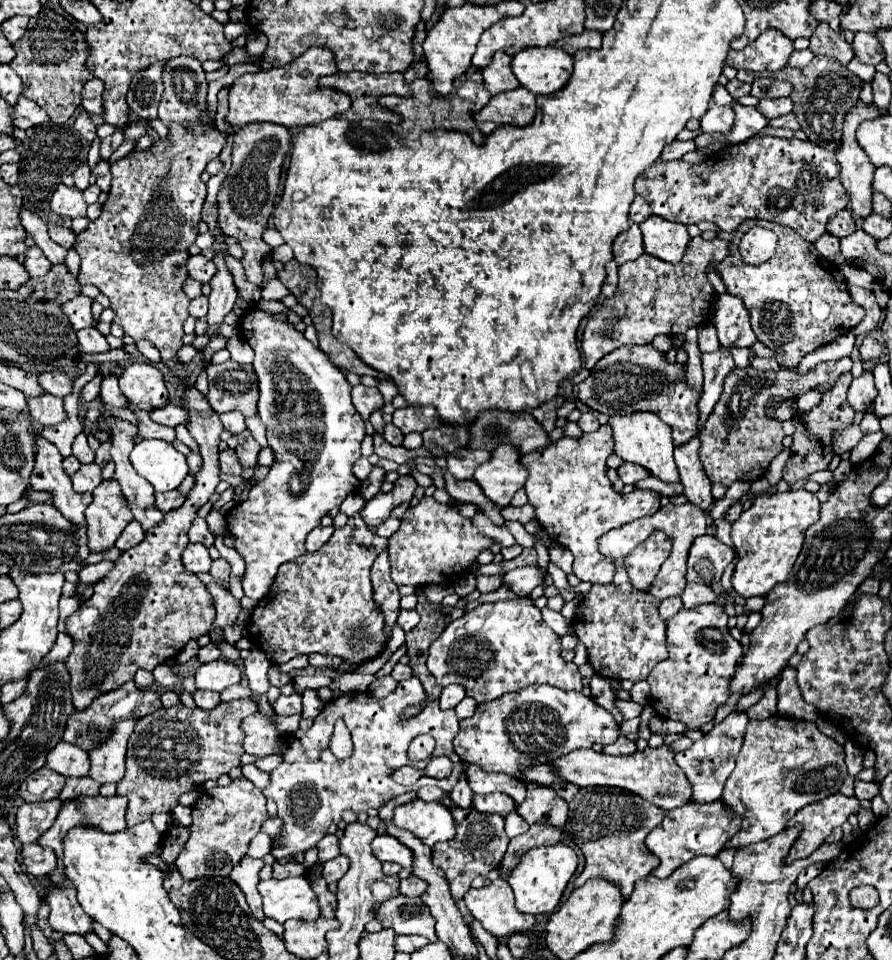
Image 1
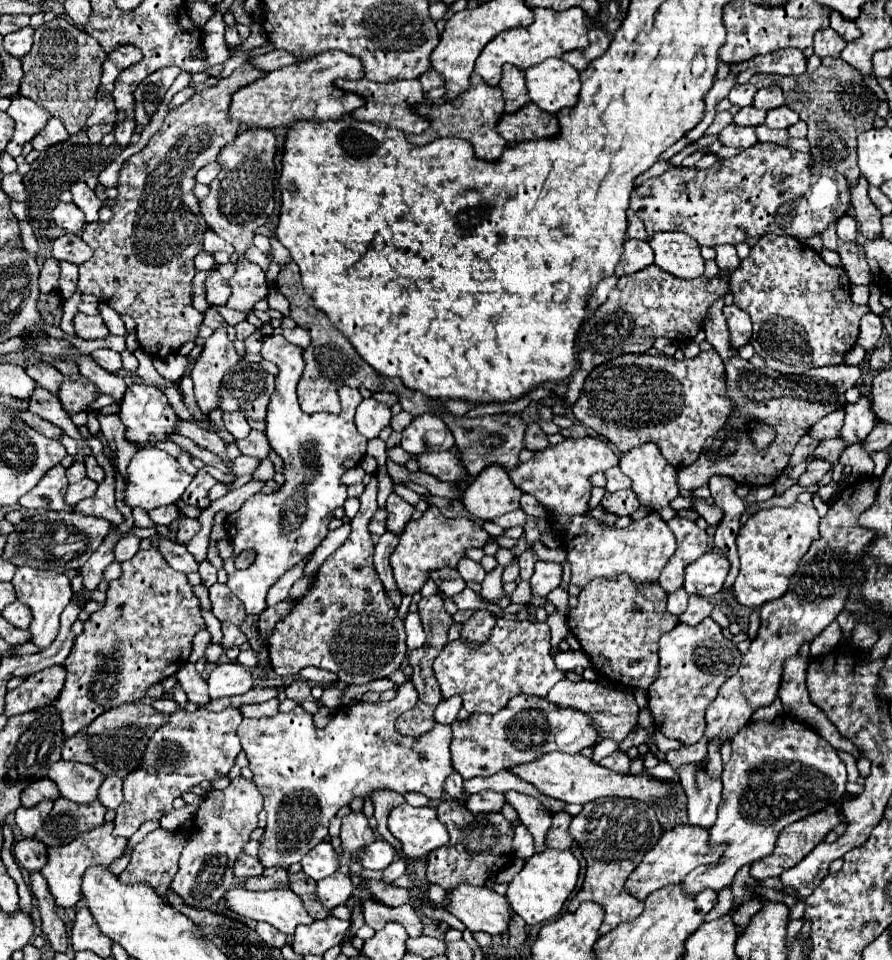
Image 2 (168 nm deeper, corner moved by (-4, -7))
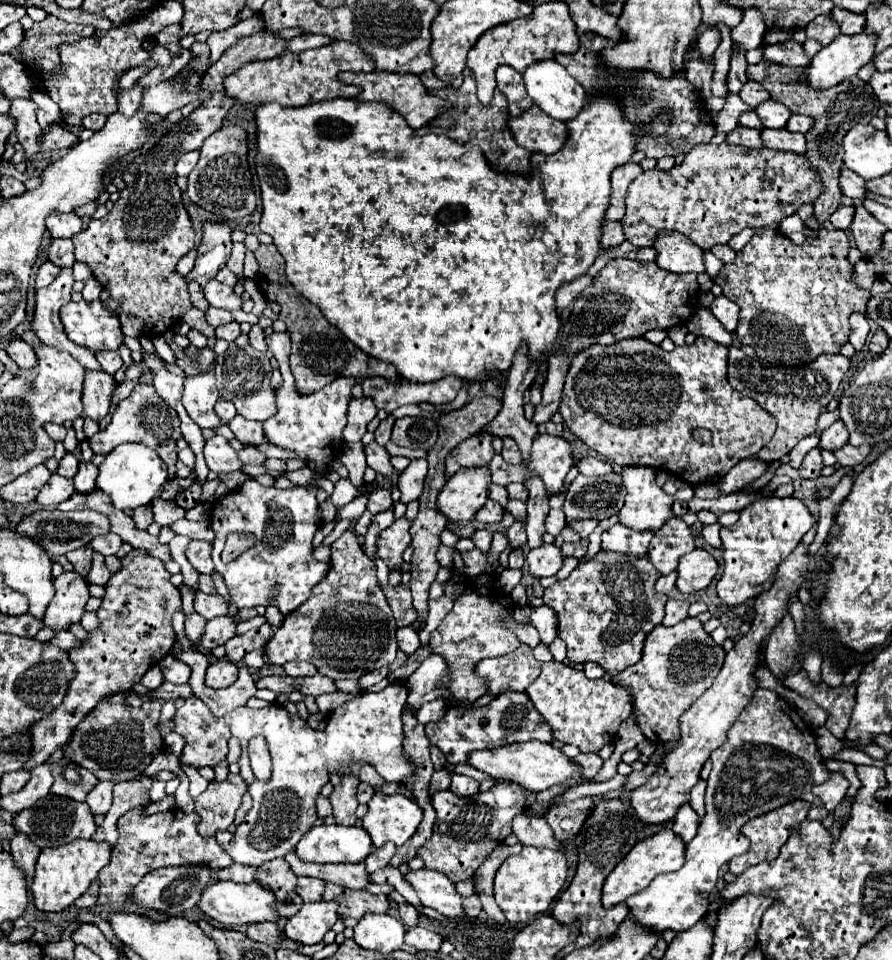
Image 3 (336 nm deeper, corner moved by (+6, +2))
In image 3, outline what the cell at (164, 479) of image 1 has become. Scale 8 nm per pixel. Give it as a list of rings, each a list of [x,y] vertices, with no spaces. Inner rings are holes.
[[[123,443],[115,447],[99,465],[97,487],[111,497],[111,503],[117,509],[135,509],[153,501],[153,497],[161,491],[163,483],[169,481],[165,461],[143,443]]]

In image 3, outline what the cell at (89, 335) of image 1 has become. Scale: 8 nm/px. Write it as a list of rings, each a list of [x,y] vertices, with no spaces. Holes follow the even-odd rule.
[[[97,351],[95,357],[101,363],[103,371],[109,373],[109,375],[113,375],[123,365],[123,361],[121,361],[121,357],[119,357],[117,351]]]

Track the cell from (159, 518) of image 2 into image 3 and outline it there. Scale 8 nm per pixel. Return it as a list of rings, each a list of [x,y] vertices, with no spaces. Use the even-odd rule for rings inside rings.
[[[141,505],[135,509],[133,513],[133,521],[137,523],[137,527],[141,529],[147,529],[151,523],[153,523],[153,505]]]

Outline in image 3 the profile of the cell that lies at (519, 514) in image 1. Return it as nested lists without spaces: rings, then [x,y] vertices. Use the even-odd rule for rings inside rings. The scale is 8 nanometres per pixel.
[[[489,501],[489,503],[485,503],[485,507],[481,507],[477,511],[475,519],[479,519],[479,523],[483,523],[483,525],[493,525],[493,523],[501,521],[501,515],[503,515],[501,505],[495,501]]]

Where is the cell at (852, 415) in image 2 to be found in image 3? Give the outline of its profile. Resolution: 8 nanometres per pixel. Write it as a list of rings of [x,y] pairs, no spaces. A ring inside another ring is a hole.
[[[839,419],[839,421],[835,421],[831,427],[827,427],[827,429],[821,433],[819,447],[821,447],[821,449],[829,449],[829,451],[837,451],[837,449],[843,447],[847,441],[849,441],[849,431],[847,431],[845,423]]]

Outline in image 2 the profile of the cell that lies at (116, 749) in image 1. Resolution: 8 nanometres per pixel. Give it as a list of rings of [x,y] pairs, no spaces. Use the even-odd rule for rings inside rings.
[[[107,776],[99,788],[99,802],[107,810],[117,810],[119,804],[123,802],[123,792],[121,792],[121,778],[119,776]]]

